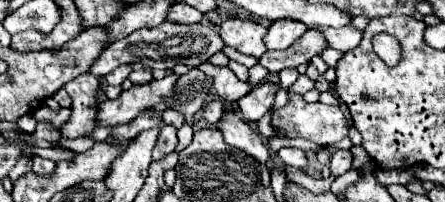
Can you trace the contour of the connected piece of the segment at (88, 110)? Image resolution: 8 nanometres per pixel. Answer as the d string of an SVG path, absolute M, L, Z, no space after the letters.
M82 74L70 80L70 84L64 84L64 90L72 98L72 116L62 126L64 138L80 138L88 136L96 126L96 90L100 86L100 80L92 74Z

